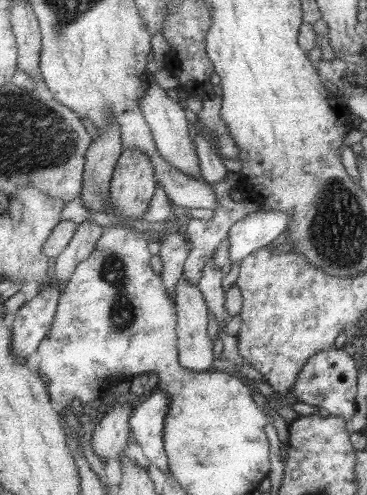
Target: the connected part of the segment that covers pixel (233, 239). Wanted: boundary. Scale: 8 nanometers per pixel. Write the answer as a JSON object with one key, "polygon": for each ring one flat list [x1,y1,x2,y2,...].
{"polygon":[[258,210,240,218,227,232,228,254,232,263,238,263,252,252,266,247,291,222,284,212]]}

